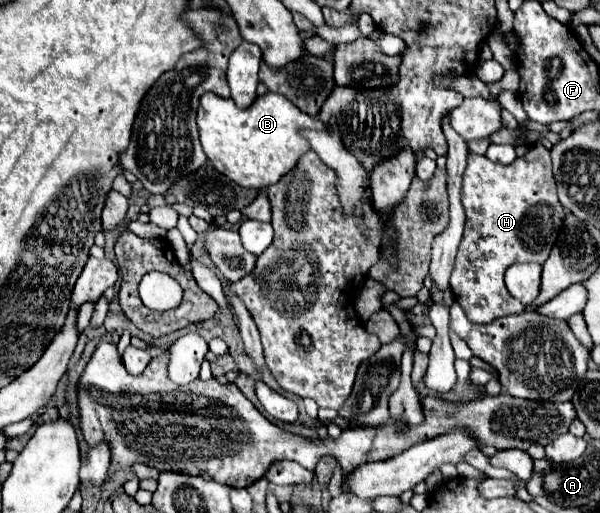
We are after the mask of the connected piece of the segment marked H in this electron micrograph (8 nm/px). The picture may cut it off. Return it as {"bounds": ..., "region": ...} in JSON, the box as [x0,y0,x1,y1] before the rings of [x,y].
{"bounds":[451,143,567,323],"region":[[[535,143],[527,155],[517,157],[511,165],[499,165],[483,155],[469,153],[461,199],[467,221],[451,273],[455,301],[473,323],[489,323],[497,317],[523,313],[525,305],[507,293],[503,273],[521,261],[537,261],[543,265],[567,215],[557,199],[549,149]]]}

